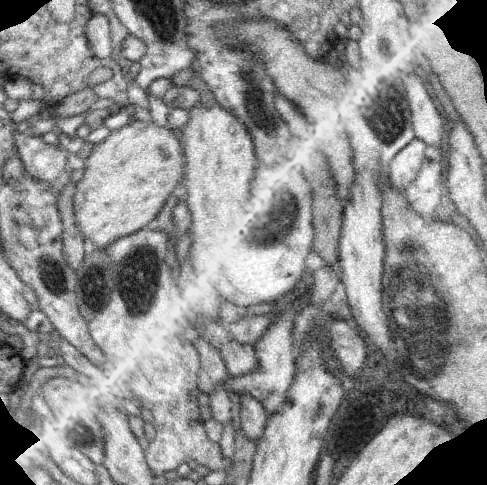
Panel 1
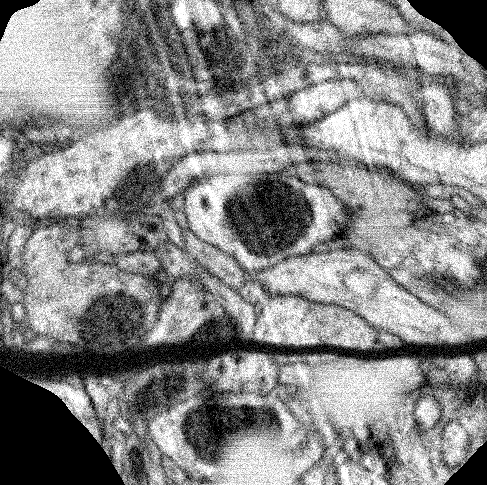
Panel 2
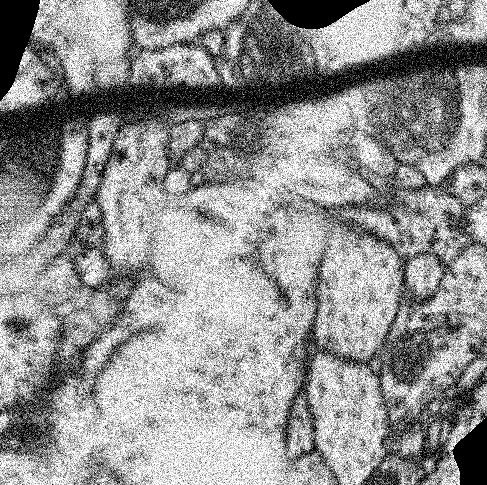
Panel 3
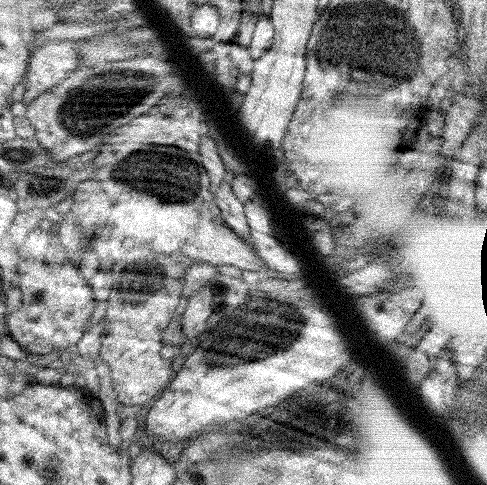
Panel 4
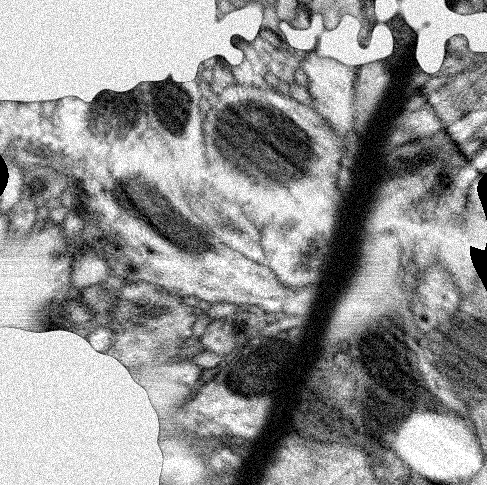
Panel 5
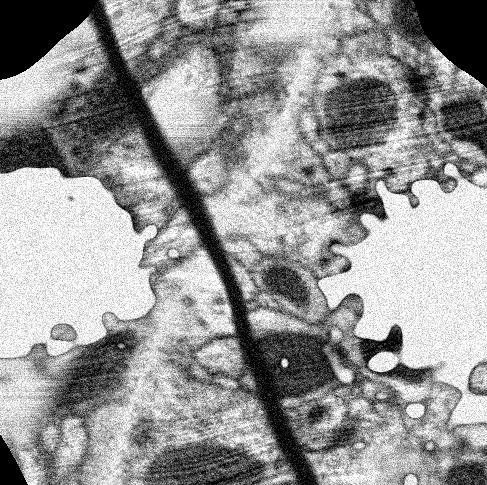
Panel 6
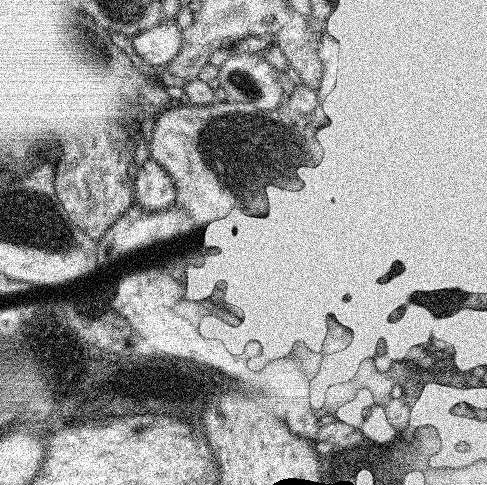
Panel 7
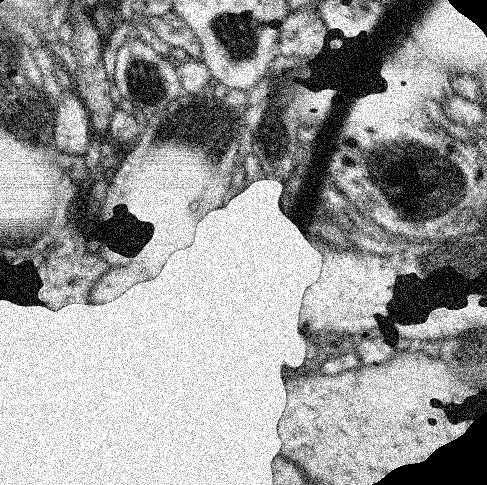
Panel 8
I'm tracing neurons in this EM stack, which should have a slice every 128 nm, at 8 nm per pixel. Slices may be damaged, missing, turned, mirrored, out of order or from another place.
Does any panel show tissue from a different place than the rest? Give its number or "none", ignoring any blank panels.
3

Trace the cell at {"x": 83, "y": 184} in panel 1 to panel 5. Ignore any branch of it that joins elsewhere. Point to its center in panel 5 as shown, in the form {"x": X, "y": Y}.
{"x": 276, "y": 156}

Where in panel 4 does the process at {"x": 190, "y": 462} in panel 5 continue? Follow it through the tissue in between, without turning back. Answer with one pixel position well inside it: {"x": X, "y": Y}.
{"x": 149, "y": 476}

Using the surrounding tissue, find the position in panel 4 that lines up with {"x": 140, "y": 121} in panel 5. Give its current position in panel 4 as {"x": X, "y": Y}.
{"x": 143, "y": 101}

